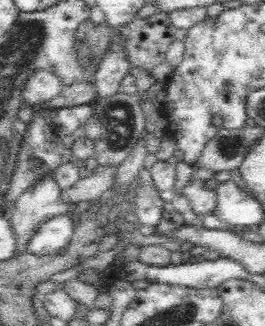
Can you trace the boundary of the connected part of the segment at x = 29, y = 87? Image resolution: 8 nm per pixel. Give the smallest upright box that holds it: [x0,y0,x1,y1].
[20,68,63,106]

